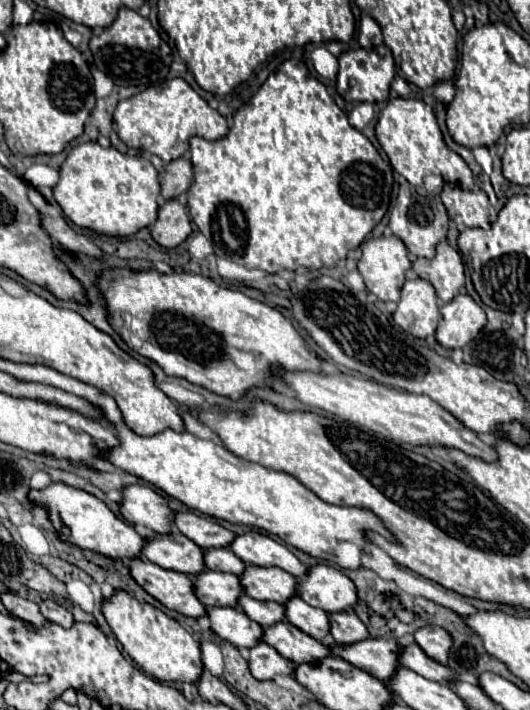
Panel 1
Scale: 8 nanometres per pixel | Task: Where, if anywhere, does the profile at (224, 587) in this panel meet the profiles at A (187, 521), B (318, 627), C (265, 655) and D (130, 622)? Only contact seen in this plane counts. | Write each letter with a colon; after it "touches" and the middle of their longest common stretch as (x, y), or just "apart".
A: apart
B: apart
C: apart
D: apart

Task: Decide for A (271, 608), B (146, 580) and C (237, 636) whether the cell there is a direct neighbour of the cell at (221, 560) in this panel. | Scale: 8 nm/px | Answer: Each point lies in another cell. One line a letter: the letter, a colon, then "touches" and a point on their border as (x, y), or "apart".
A: apart
B: apart
C: apart

